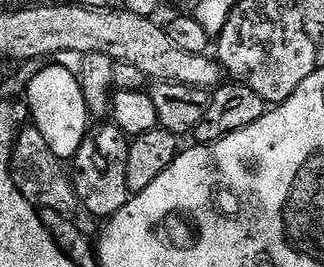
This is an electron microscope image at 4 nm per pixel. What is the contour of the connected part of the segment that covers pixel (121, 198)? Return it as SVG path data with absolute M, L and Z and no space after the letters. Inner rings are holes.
M97 124L86 134L79 152L71 160L73 190L81 201L81 206L89 214L100 220L108 220L129 203L130 192L127 188L127 152L130 139L112 124Z

